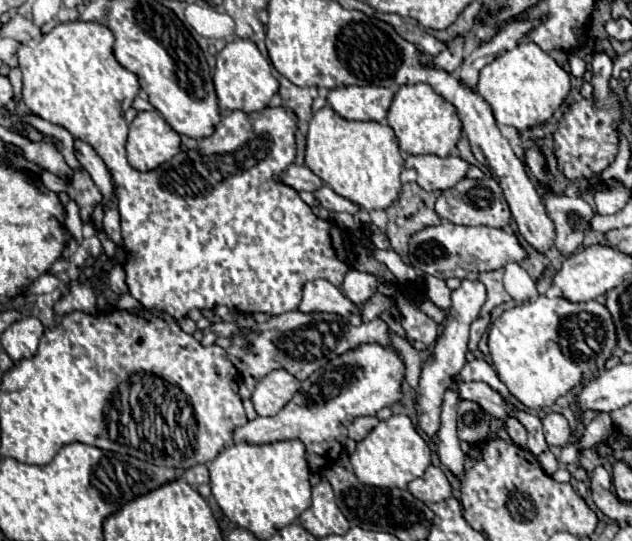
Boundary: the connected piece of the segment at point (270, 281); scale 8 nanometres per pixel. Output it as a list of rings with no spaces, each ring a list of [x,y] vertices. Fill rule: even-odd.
[[[75,20],[75,22],[57,24],[51,32],[43,34],[41,42],[35,48],[31,48],[27,44],[19,46],[17,56],[19,56],[19,68],[23,72],[23,102],[27,104],[27,108],[33,114],[37,114],[39,118],[67,128],[75,138],[91,144],[113,174],[113,180],[117,184],[117,200],[119,200],[119,214],[121,214],[121,236],[123,236],[123,244],[125,244],[125,250],[127,250],[127,260],[125,260],[125,266],[123,266],[125,274],[127,274],[125,282],[129,286],[131,296],[137,298],[145,308],[161,310],[161,312],[173,316],[175,320],[185,318],[187,312],[193,310],[193,308],[213,310],[215,306],[221,306],[221,304],[231,308],[231,310],[245,312],[245,314],[269,312],[269,314],[277,316],[277,314],[283,314],[283,312],[297,310],[297,304],[301,300],[301,288],[309,280],[325,278],[325,280],[333,282],[335,286],[339,286],[343,282],[345,272],[347,272],[347,252],[343,248],[343,240],[339,236],[339,230],[335,228],[333,222],[319,220],[293,188],[289,188],[289,186],[285,186],[277,180],[277,174],[281,174],[295,158],[295,118],[293,118],[293,114],[289,110],[285,110],[283,106],[265,108],[261,112],[253,112],[251,116],[245,114],[245,112],[231,112],[231,114],[223,116],[221,124],[215,128],[215,134],[211,138],[203,138],[199,142],[199,150],[181,150],[175,158],[161,164],[159,168],[149,170],[149,172],[139,172],[133,166],[129,166],[127,156],[125,156],[125,140],[127,140],[129,126],[123,118],[123,114],[131,108],[133,98],[139,92],[139,80],[133,72],[125,70],[117,62],[117,58],[113,54],[113,44],[115,44],[115,36],[105,24]]]

